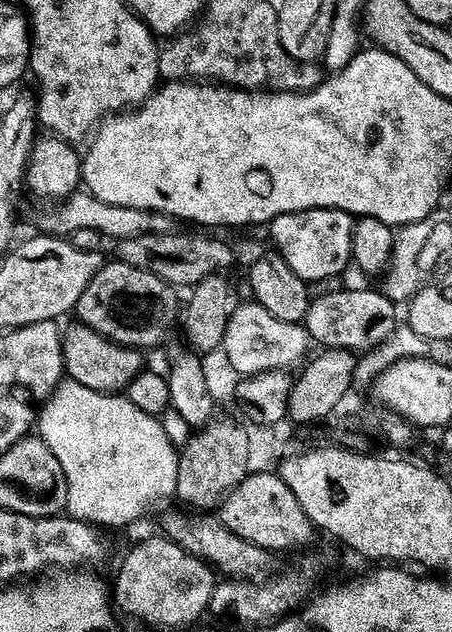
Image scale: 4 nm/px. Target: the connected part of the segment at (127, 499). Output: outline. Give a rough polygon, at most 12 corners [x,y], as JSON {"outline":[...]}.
{"outline":[[59,383],[37,434],[65,510],[100,527],[170,507],[179,453],[126,395]]}

